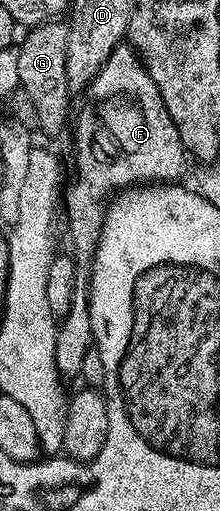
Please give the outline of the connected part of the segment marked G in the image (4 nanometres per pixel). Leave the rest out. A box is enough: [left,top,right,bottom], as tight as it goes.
[16,19,70,136]

